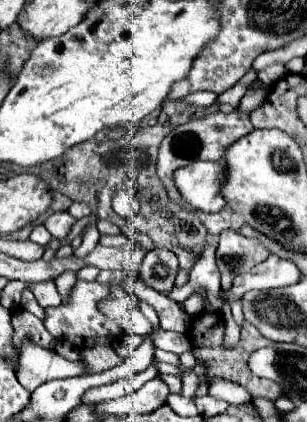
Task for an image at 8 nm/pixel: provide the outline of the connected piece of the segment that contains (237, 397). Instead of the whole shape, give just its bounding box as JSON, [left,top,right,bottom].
[208,380,250,404]

